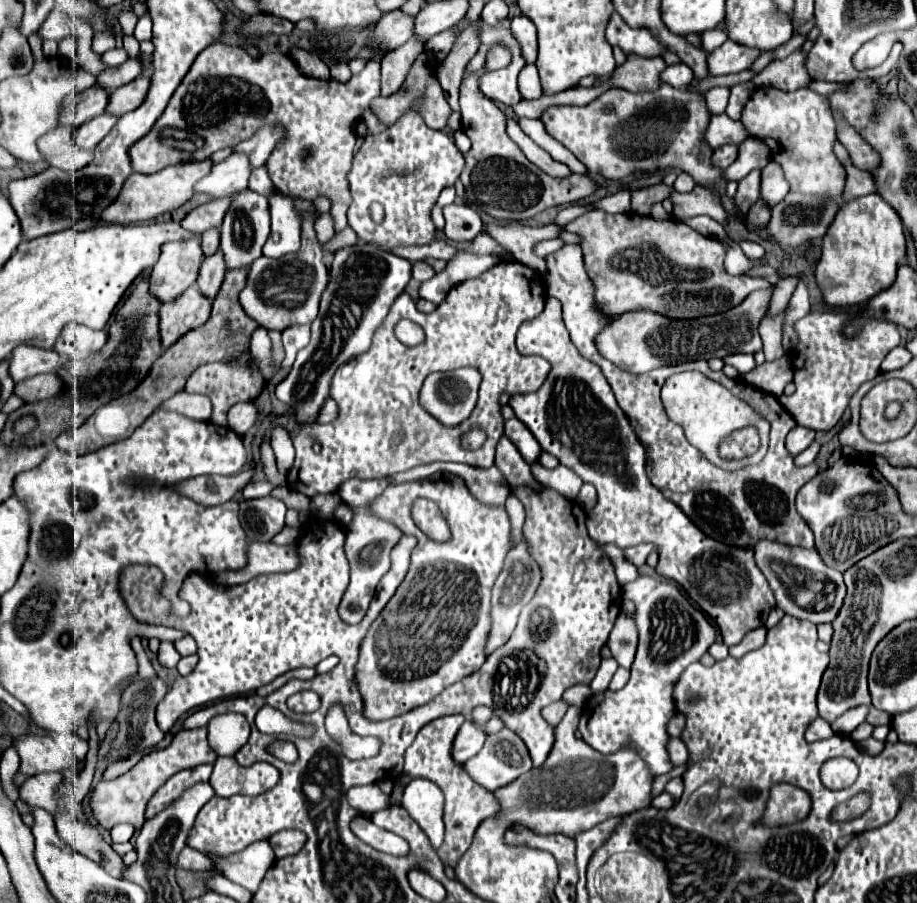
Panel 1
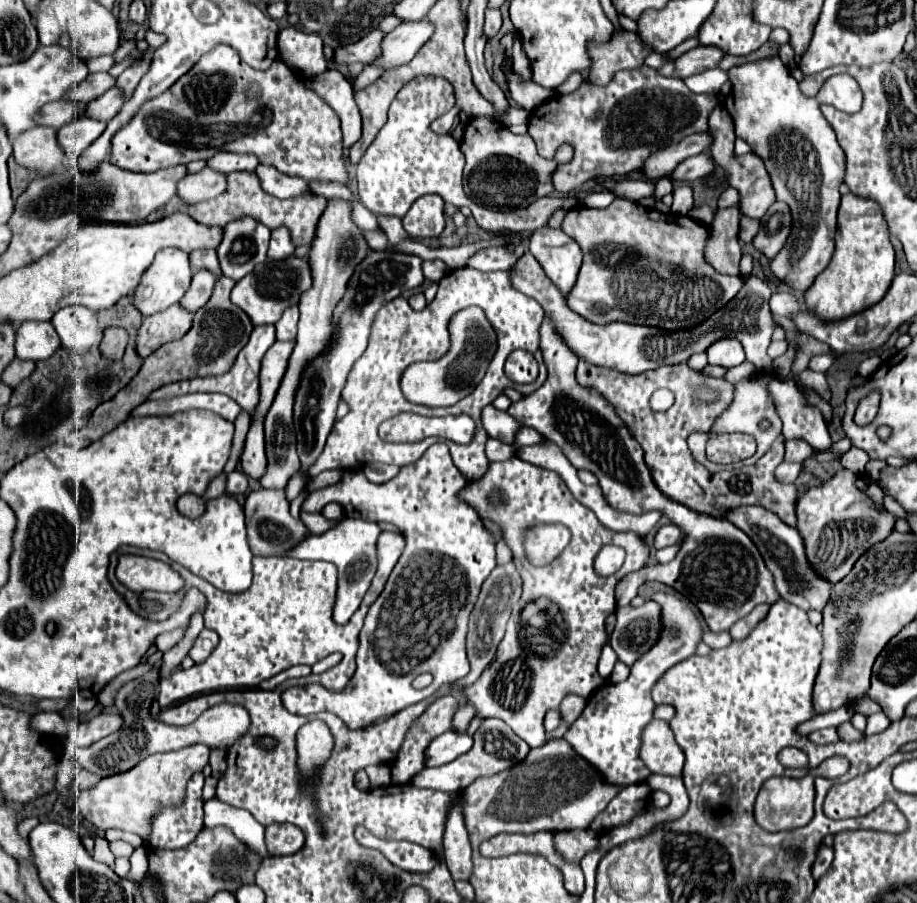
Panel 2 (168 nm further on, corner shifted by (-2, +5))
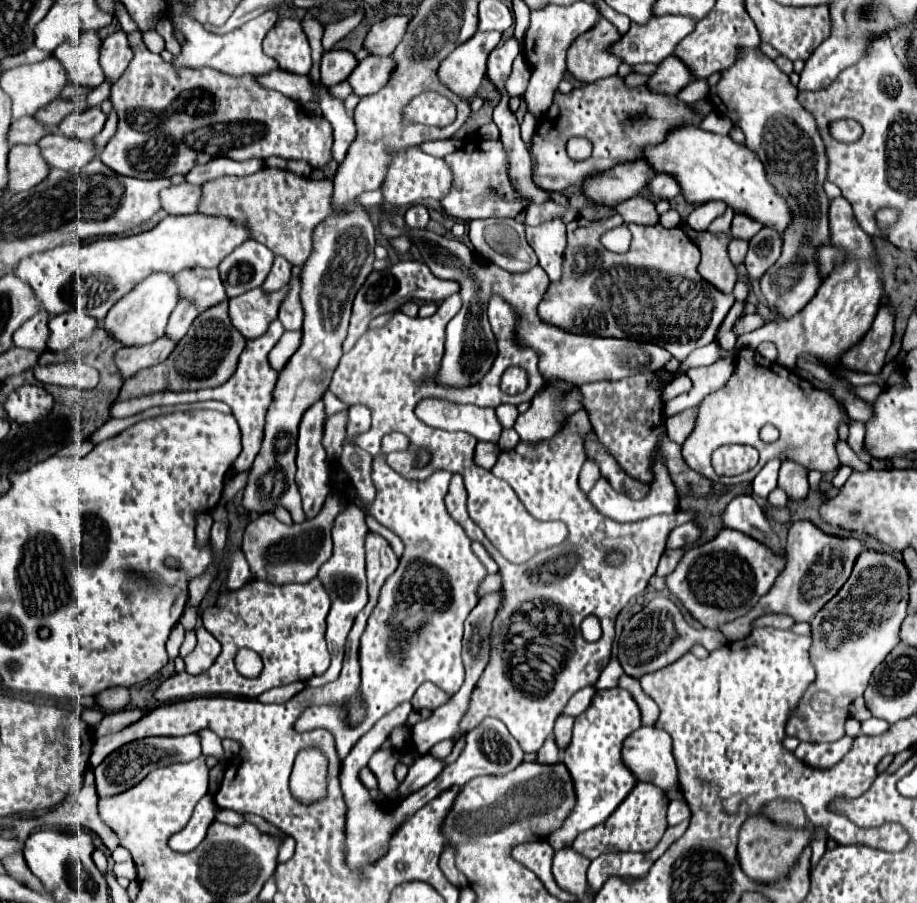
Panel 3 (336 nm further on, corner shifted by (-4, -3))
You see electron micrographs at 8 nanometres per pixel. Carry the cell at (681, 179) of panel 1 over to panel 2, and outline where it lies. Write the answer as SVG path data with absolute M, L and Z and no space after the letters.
M681 183L673 189L673 205L671 205L671 211L679 213L679 215L687 215L689 209L693 207L693 191L689 185Z

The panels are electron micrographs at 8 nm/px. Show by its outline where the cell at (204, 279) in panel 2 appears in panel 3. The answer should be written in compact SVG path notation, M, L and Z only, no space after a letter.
M181 299L175 307L175 311L169 317L169 325L165 329L167 337L173 337L175 341L179 341L181 337L185 337L185 333L189 331L191 323L195 321L195 317L199 315L199 309L193 305L193 301Z

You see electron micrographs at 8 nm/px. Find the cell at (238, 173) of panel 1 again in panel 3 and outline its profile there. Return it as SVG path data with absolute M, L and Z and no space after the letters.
M181 183L171 185L161 191L161 205L169 215L191 215L197 213L199 203L203 199L203 191L199 185Z

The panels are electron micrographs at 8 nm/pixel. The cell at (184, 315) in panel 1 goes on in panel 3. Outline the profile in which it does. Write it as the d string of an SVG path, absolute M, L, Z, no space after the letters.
M163 335L157 341L147 343L147 345L119 349L119 353L115 353L115 363L121 371L121 375L127 379L133 373L137 373L139 369L145 369L145 367L151 367L151 365L165 361L171 355L171 351L175 349L175 345L177 343L173 339Z

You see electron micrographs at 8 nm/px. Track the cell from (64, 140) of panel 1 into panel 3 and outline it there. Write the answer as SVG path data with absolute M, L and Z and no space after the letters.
M13 145L9 151L9 189L13 193L39 185L49 175L49 165L41 157L39 145Z

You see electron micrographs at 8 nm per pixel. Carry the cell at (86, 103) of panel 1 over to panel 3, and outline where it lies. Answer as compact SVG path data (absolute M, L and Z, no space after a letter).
M21 117L21 121L13 121L9 141L11 143L37 143L41 137L49 135L53 127L43 125L35 117Z

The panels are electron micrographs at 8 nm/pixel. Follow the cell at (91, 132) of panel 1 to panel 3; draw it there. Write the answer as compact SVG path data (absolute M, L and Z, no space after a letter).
M51 133L49 137L43 137L37 145L41 147L41 155L51 167L65 171L81 169L97 157L97 149L91 141L65 137L61 133Z

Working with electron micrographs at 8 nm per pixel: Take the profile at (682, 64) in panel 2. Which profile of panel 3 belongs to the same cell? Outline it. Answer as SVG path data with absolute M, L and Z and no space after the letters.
M669 57L669 61L661 61L655 75L649 79L649 89L657 93L679 93L685 85L693 81L693 71L679 57Z

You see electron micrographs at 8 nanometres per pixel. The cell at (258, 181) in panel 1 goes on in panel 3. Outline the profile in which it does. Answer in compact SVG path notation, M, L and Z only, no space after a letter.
M289 283L273 293L265 293L261 287L229 299L229 317L233 325L247 337L261 337L271 321L277 319L279 307L289 293Z

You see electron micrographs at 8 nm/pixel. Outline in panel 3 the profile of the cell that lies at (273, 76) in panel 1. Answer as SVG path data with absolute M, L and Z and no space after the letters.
M129 33L129 43L135 53L125 73L111 87L111 103L119 115L117 133L107 141L99 159L119 175L137 179L159 179L173 175L187 175L195 165L205 165L211 159L229 157L235 161L245 159L293 159L307 161L311 169L325 169L333 159L333 127L323 117L303 113L301 107L275 89L265 89L253 75L227 75L211 67L181 69L181 73L169 73L169 65L161 55L151 53L143 43L143 33Z

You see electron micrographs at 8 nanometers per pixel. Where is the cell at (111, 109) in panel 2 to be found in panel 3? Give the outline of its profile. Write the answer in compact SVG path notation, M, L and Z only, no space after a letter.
M91 107L87 111L75 111L67 115L59 123L59 131L65 133L67 137L91 141L103 129L105 121L107 121L107 115L101 111L101 107Z

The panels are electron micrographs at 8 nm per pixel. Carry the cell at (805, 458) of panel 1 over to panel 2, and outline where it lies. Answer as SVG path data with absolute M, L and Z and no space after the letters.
M781 463L775 469L775 479L779 479L779 483L793 483L797 479L799 471L801 471L801 465L797 465L797 463Z

